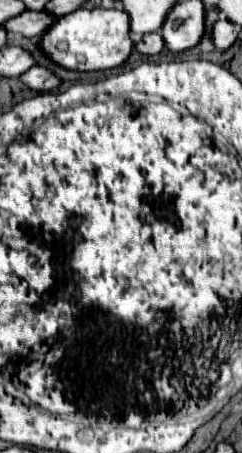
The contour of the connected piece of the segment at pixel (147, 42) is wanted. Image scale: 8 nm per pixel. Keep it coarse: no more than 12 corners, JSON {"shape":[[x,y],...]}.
{"shape":[[159,33],[143,35],[135,51],[155,55],[163,49]]}

